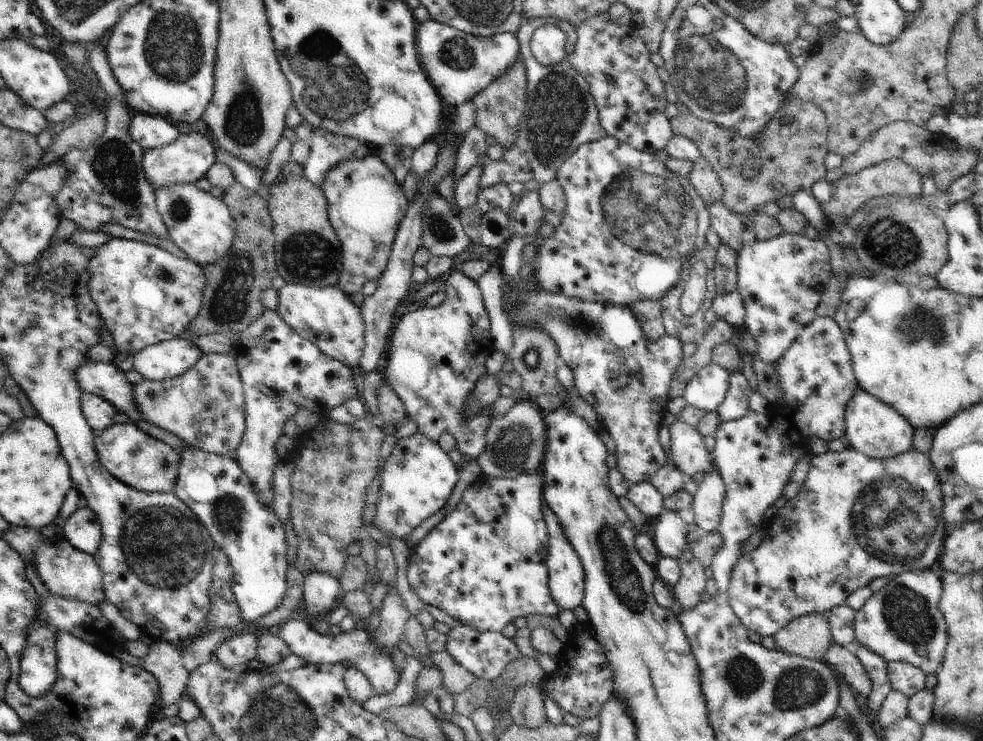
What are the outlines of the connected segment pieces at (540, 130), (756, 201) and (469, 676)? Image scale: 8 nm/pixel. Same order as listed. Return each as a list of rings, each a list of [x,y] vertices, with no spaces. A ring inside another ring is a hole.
[[[534,18],[524,20],[516,34],[520,46],[521,59],[527,73],[527,102],[524,113],[521,114],[519,132],[512,148],[505,150],[501,161],[489,161],[480,178],[480,192],[496,186],[498,182],[510,184],[514,181],[525,183],[535,180],[540,186],[557,179],[556,172],[564,162],[585,143],[595,142],[607,137],[600,126],[598,110],[594,98],[590,94],[588,82],[564,58],[558,65],[542,66],[531,52],[531,39],[540,26],[556,24],[562,32],[566,32],[566,54],[570,56],[577,42],[576,28],[568,20],[560,18]]]
[[[792,98],[792,100],[785,100],[781,108],[776,112],[776,115],[768,126],[764,128],[764,134],[756,140],[752,138],[744,138],[736,134],[734,130],[728,130],[718,126],[716,123],[707,122],[701,118],[697,118],[694,114],[679,114],[672,121],[672,133],[675,136],[686,136],[698,146],[703,157],[712,169],[718,174],[720,182],[724,188],[724,195],[722,196],[722,204],[730,212],[734,214],[742,214],[753,219],[754,216],[761,210],[768,202],[777,202],[780,198],[786,195],[794,197],[794,194],[804,188],[804,190],[811,190],[812,186],[820,180],[820,178],[827,177],[830,172],[824,165],[825,158],[829,152],[828,143],[828,125],[827,116],[816,102],[803,100],[802,98]],[[757,157],[760,161],[760,172],[754,180],[744,178],[742,176],[742,168],[748,159]]]
[[[445,652],[431,653],[430,658],[436,668],[442,670],[442,687],[437,691],[450,692],[454,697],[461,694],[477,680],[476,676],[472,672],[468,672],[464,666],[460,666],[454,661],[454,658]]]

